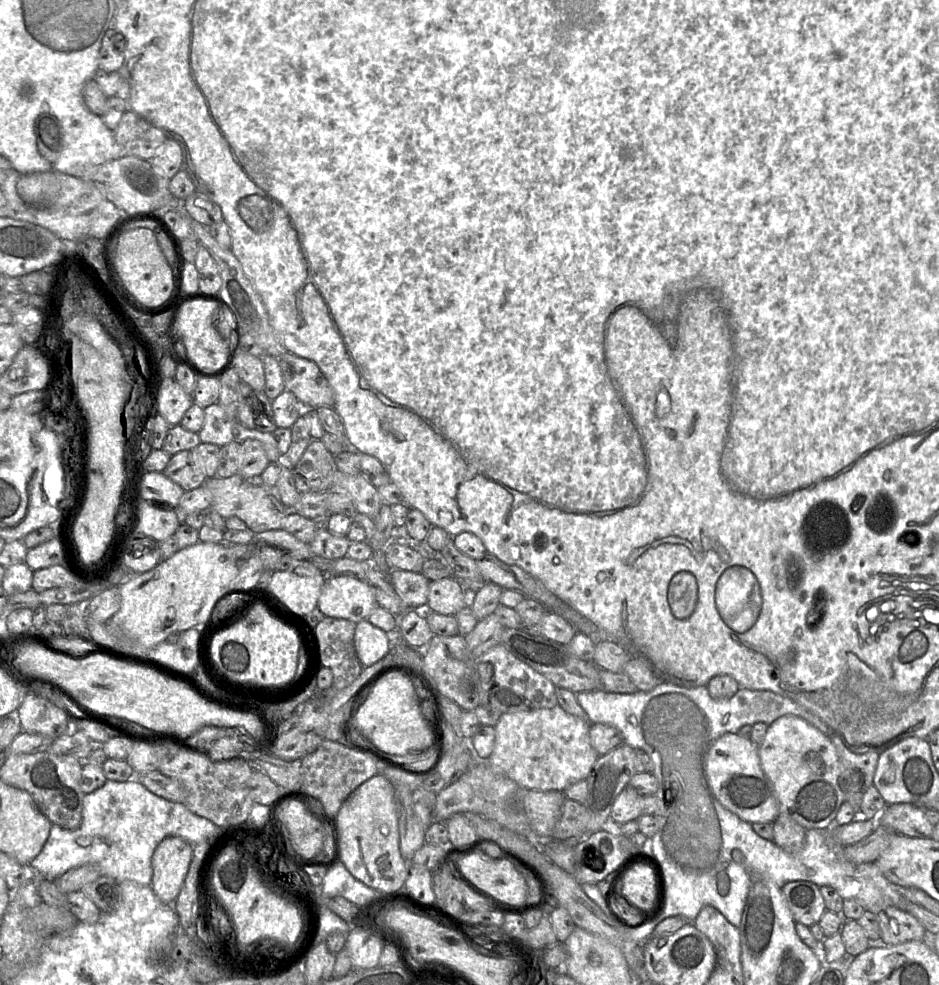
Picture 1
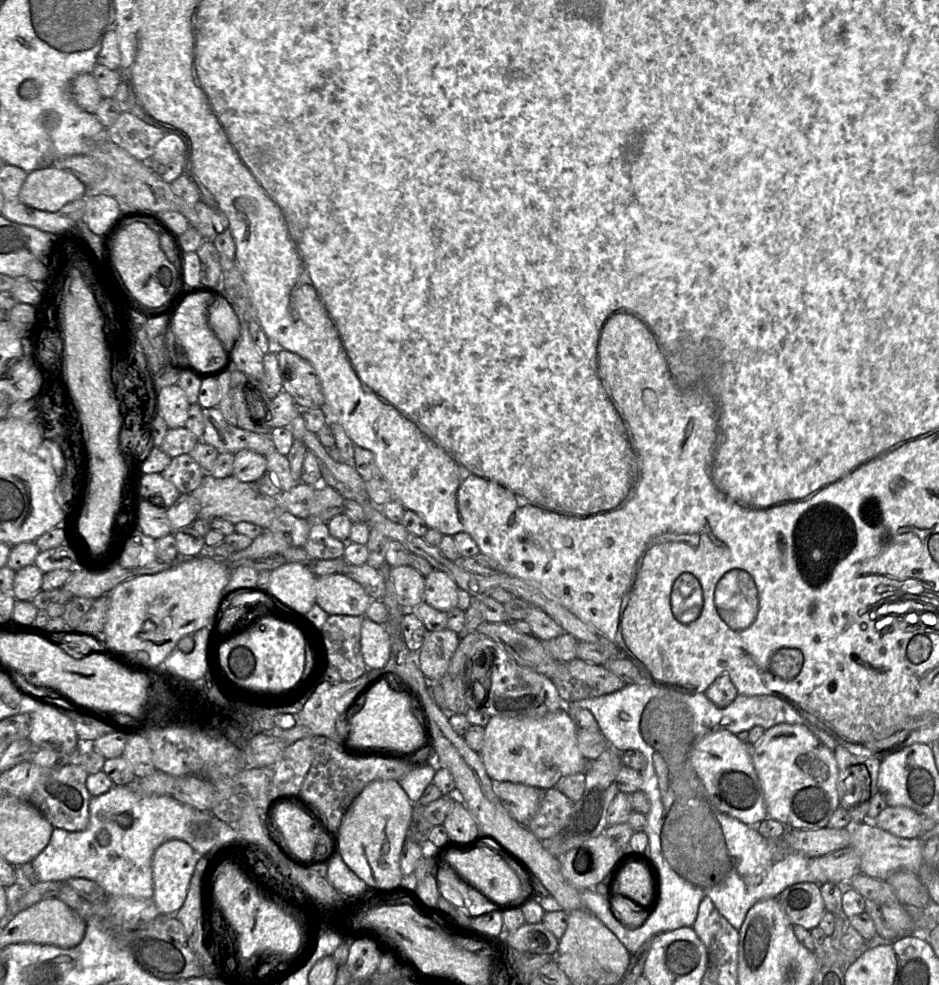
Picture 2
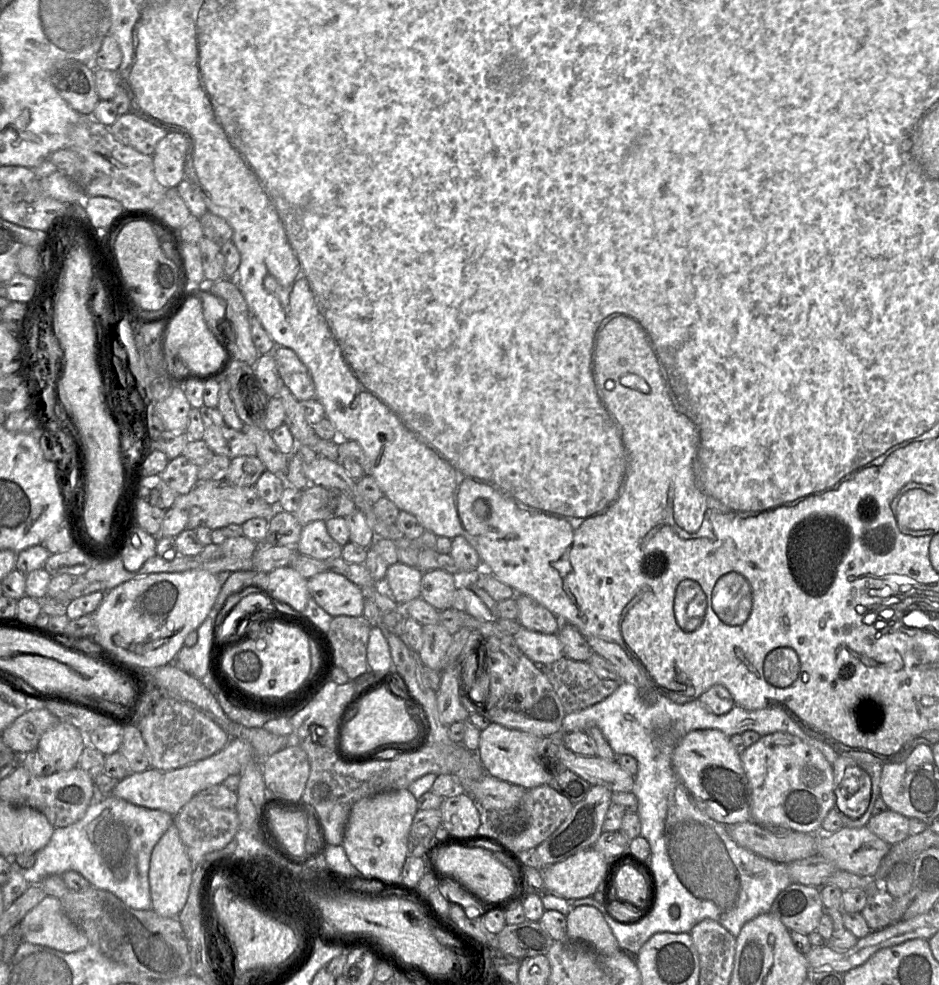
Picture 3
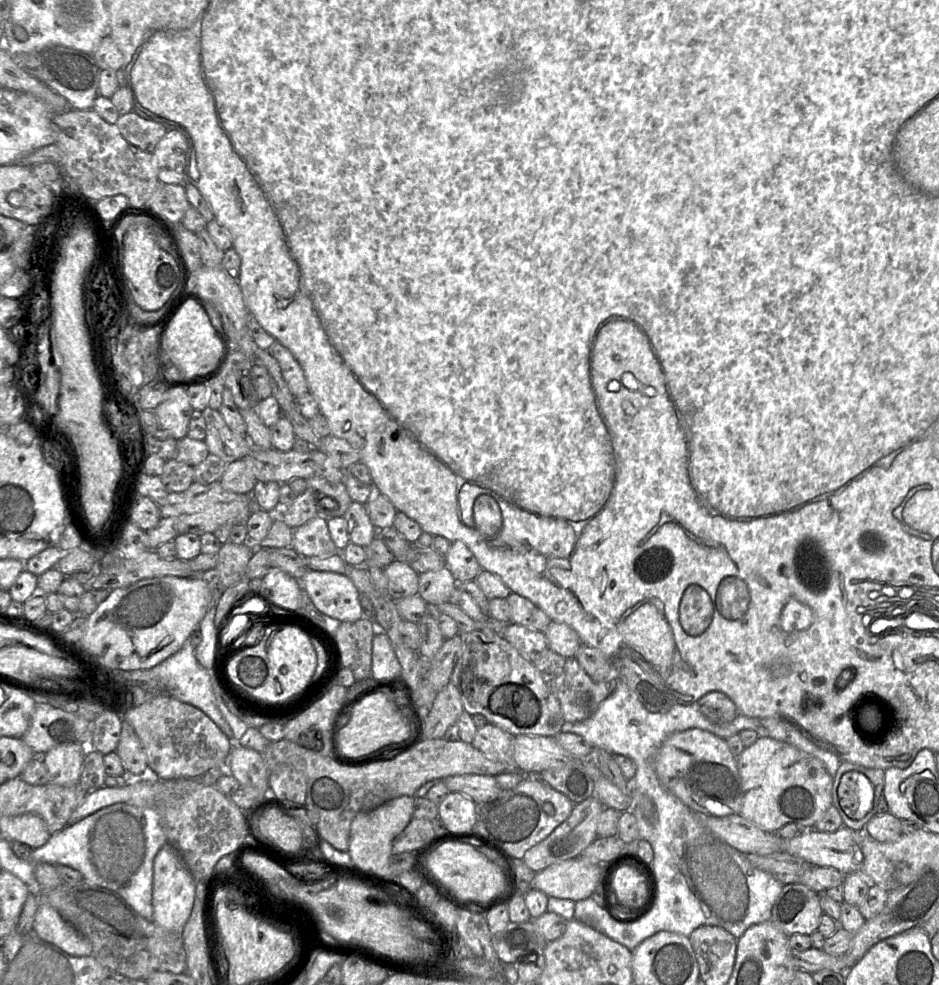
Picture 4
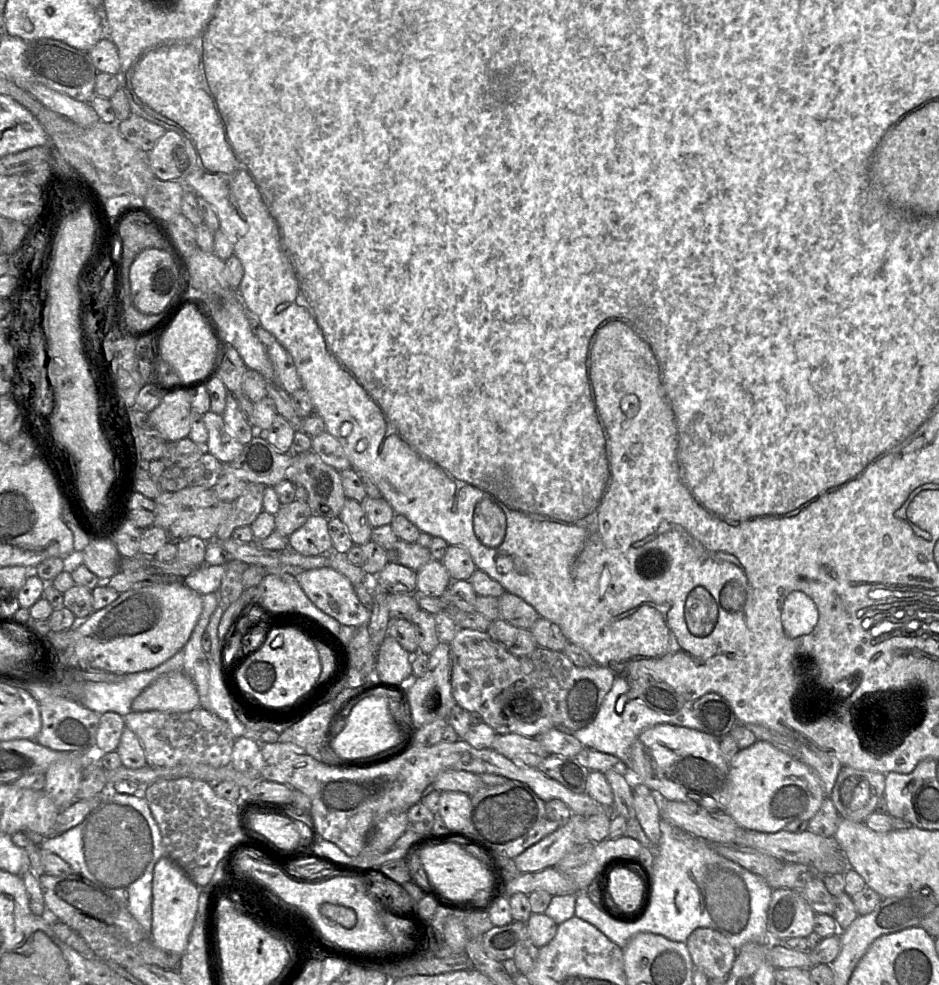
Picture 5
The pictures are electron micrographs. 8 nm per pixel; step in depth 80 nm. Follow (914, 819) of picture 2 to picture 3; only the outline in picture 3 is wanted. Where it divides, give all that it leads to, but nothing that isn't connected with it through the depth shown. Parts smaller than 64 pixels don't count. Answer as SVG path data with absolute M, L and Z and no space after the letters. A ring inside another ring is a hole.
M890 809L872 816L866 826L889 845L904 841L910 836L909 818Z

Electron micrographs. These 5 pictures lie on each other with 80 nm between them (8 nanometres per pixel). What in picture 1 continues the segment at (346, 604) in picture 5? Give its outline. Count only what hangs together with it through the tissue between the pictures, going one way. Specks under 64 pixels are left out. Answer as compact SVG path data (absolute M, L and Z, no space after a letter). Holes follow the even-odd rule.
M348 575L327 577L317 604L324 616L354 623L367 619L375 606L371 586Z

